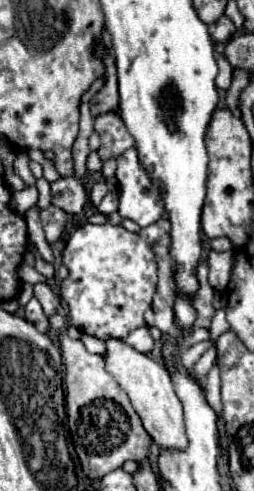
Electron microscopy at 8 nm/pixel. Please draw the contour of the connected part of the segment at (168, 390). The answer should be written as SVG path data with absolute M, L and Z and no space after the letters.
M109 338L105 348L105 370L117 380L117 384L127 392L135 412L143 420L145 430L149 436L163 448L177 448L183 450L187 446L185 436L185 422L183 422L183 406L171 386L171 376L167 374L165 366L161 362L151 360L147 354L137 352L129 344L117 338Z

